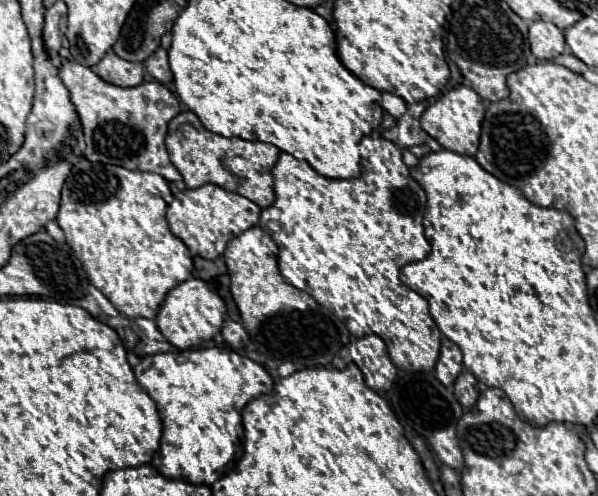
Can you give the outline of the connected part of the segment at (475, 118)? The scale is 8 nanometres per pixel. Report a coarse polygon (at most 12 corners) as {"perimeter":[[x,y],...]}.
{"perimeter":[[471,87],[443,93],[421,115],[441,147],[475,155],[483,99]]}

